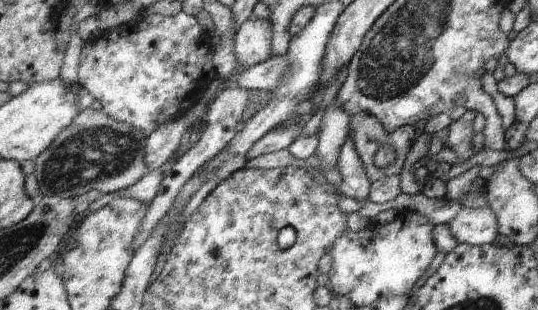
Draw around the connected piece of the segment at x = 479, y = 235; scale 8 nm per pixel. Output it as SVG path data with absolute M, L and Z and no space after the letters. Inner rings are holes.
M488 206L483 208L461 207L447 222L451 236L458 243L482 245L493 243L497 236L497 220Z

